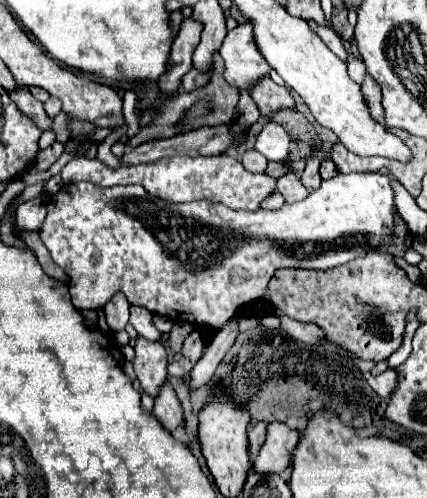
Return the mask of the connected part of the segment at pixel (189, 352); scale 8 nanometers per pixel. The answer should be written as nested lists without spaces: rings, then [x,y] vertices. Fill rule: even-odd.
[[[194,330],[194,332],[184,340],[182,356],[184,356],[186,360],[190,360],[192,364],[196,364],[196,362],[200,360],[202,352],[204,352],[204,340],[202,340],[202,336]]]

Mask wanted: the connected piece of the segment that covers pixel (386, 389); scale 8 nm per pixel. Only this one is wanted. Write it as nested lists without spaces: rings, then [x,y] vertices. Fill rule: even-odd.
[[[386,370],[380,376],[370,376],[368,384],[372,386],[372,390],[378,396],[382,396],[384,400],[390,400],[390,394],[396,390],[396,380],[398,380],[396,372],[394,370]]]

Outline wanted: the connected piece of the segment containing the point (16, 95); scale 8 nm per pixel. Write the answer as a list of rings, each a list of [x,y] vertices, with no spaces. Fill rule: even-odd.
[[[18,86],[16,90],[8,90],[8,94],[10,94],[10,98],[16,102],[16,106],[18,106],[32,122],[36,122],[36,126],[40,126],[42,130],[50,130],[52,120],[46,116],[42,102],[38,102],[38,100],[30,94],[28,88]]]

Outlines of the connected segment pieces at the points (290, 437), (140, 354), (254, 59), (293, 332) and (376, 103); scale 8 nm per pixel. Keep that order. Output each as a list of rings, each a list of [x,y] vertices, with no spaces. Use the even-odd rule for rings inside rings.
[[[284,422],[268,424],[266,442],[252,464],[256,474],[286,474],[290,470],[290,452],[298,442],[298,432]]]
[[[138,336],[134,350],[136,350],[136,356],[134,356],[136,378],[142,386],[142,390],[146,394],[150,394],[152,398],[156,398],[168,376],[168,372],[166,372],[168,358],[166,358],[164,344]]]
[[[250,22],[238,24],[226,34],[220,56],[224,60],[224,80],[240,92],[250,92],[260,78],[270,74],[270,66],[256,50]]]
[[[276,308],[276,316],[280,318],[280,328],[282,328],[284,332],[288,332],[292,338],[300,340],[300,342],[316,344],[316,342],[324,336],[323,330],[320,330],[316,324],[302,324],[302,322],[290,320],[290,318],[284,316],[278,308]]]
[[[366,76],[364,84],[362,84],[362,96],[364,96],[364,102],[370,110],[370,116],[384,126],[386,122],[384,122],[384,110],[380,104],[380,100],[382,100],[380,98],[380,86],[376,86],[376,80],[372,76]]]

